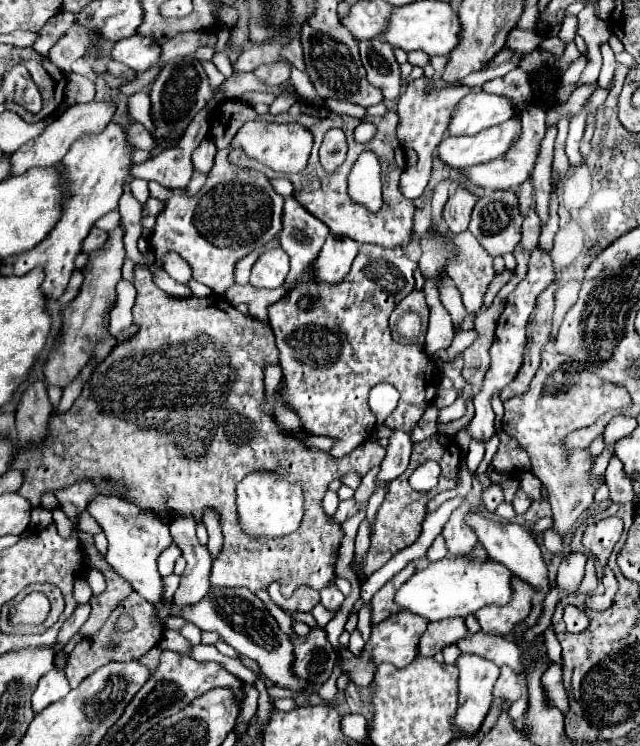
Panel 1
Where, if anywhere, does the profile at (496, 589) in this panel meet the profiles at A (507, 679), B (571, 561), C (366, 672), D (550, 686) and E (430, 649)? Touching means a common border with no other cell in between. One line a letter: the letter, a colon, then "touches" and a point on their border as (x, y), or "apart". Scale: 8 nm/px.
A: apart
B: apart
C: touches (416, 614)
D: apart
E: touches (446, 618)

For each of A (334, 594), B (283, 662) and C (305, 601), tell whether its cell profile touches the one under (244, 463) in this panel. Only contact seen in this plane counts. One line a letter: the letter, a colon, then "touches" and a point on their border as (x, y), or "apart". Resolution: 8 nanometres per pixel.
A: touches (326, 585)
B: touches (233, 587)
C: touches (293, 592)

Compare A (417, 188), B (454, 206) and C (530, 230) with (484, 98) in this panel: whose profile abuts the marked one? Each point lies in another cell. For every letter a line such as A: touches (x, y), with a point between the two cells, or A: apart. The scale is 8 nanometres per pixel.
A: touches (453, 107)
B: apart
C: apart

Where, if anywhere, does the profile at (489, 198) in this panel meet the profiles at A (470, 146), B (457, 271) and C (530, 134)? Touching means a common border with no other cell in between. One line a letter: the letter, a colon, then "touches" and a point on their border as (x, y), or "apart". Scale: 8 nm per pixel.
A: apart
B: touches (480, 244)
C: touches (500, 189)

